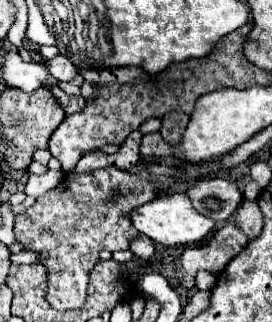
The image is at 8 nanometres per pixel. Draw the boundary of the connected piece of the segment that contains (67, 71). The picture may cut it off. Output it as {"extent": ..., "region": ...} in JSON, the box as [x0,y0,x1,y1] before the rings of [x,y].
{"extent":[42,55,76,81],"region":[[[56,55],[54,59],[42,59],[42,63],[46,65],[48,73],[58,81],[72,81],[76,75],[76,67],[66,55]]]}

